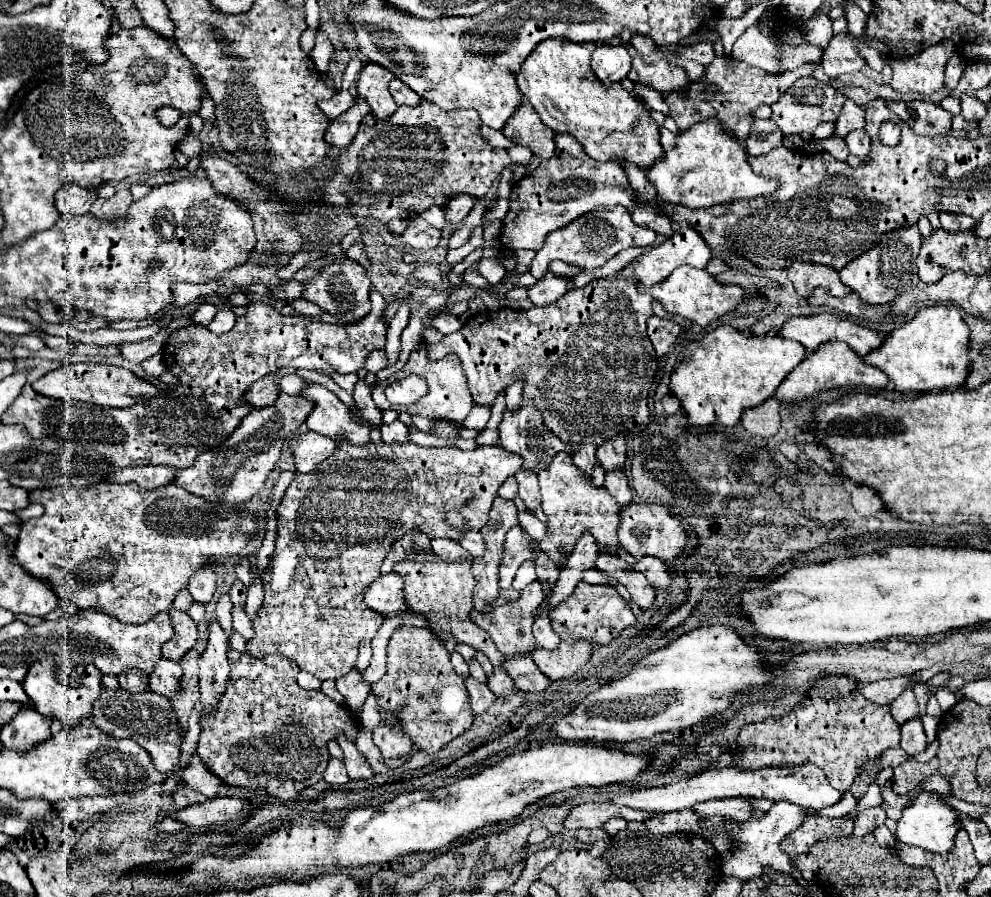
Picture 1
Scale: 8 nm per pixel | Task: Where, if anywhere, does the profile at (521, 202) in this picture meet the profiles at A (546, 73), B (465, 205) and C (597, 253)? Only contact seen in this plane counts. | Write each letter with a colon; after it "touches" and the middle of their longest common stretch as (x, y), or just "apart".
A: touches (585, 151)
B: apart
C: touches (583, 215)

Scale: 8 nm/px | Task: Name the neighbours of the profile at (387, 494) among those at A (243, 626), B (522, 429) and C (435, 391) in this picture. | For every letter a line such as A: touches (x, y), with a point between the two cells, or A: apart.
A: touches (252, 630)
B: touches (514, 453)
C: apart

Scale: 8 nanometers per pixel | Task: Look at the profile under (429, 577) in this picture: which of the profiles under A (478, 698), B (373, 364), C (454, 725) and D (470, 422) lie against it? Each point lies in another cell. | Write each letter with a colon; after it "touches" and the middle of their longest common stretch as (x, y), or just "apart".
A: apart
B: apart
C: touches (434, 632)
D: apart

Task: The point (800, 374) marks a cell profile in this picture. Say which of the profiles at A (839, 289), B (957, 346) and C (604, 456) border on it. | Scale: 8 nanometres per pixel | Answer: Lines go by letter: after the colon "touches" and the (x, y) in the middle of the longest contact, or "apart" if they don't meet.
A: apart
B: touches (877, 368)
C: apart

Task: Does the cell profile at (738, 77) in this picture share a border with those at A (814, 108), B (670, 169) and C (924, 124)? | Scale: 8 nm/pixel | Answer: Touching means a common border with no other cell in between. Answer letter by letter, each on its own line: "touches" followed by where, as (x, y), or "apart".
A: touches (789, 88)
B: touches (704, 120)
C: apart

